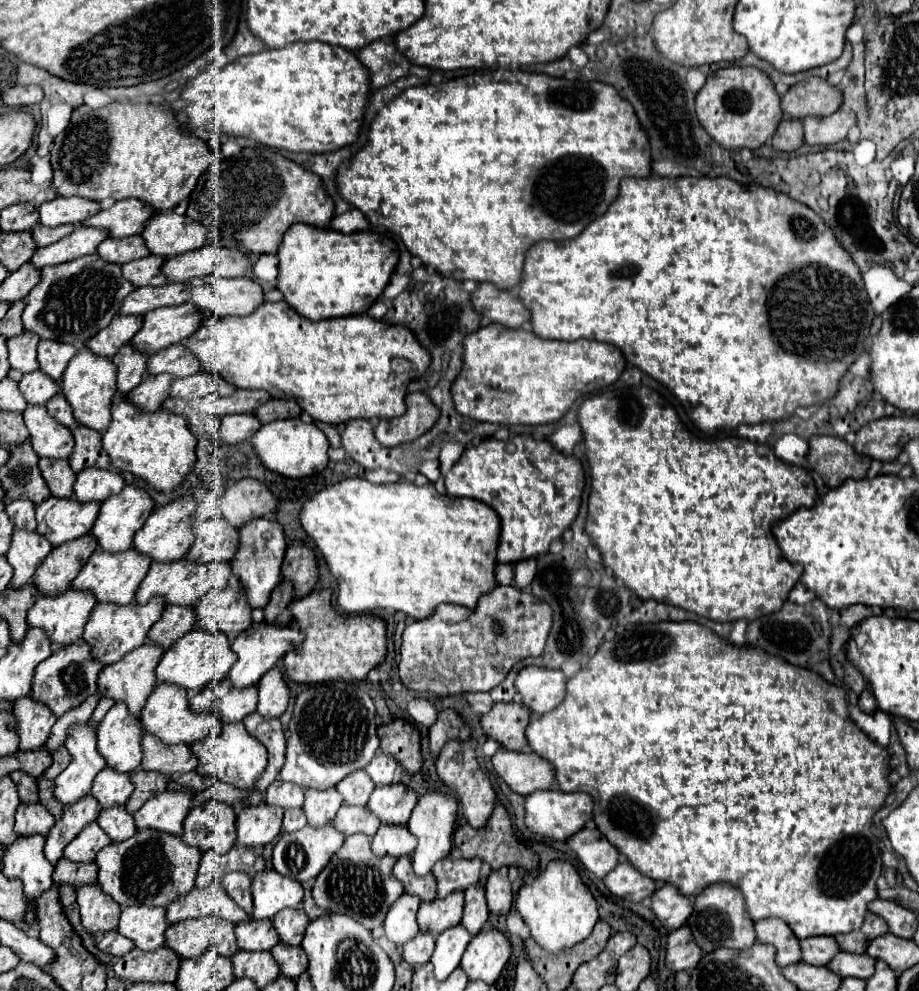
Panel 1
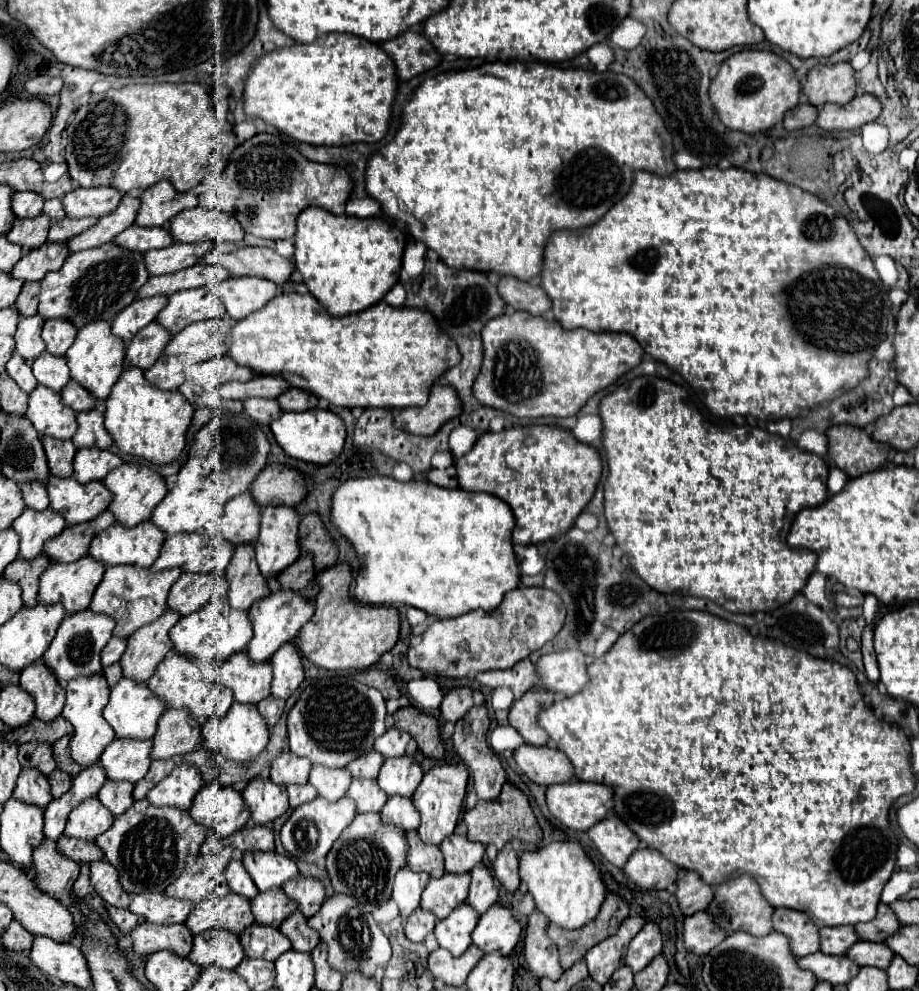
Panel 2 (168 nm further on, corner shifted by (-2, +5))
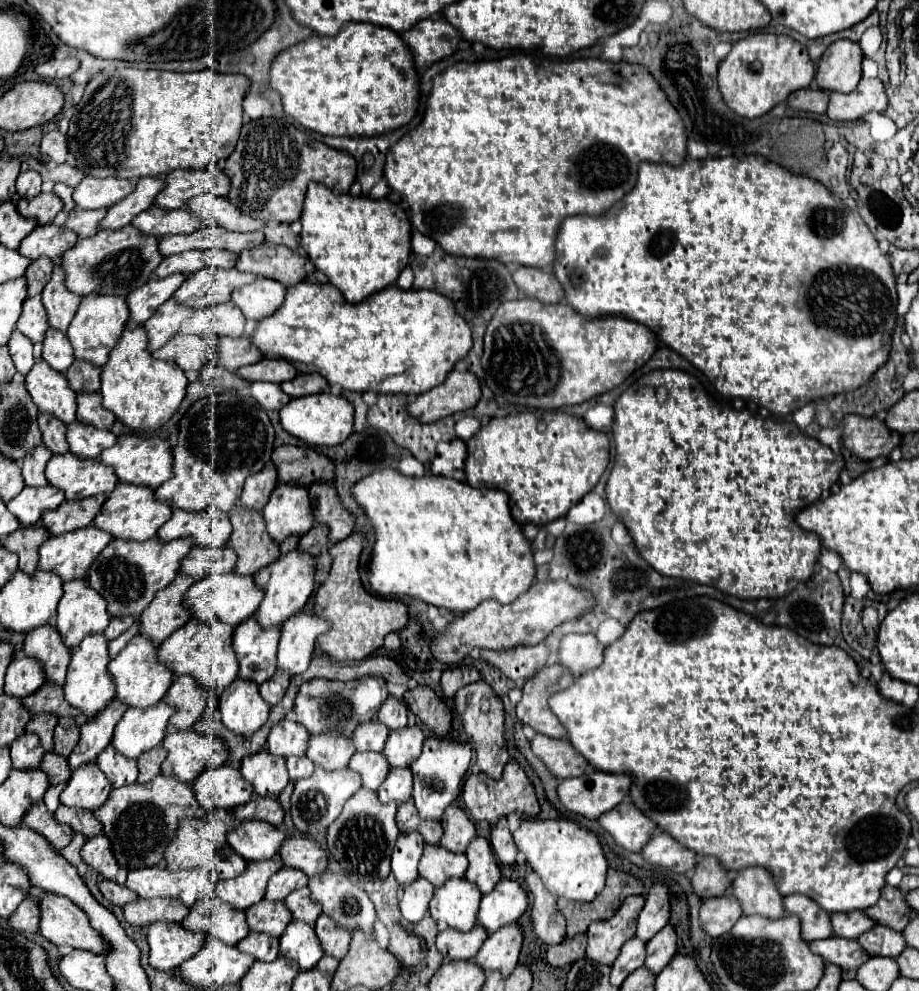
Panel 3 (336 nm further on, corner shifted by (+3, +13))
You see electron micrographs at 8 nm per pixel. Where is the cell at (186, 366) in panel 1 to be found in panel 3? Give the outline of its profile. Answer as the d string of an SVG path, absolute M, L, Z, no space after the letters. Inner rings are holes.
M232 303L212 305L196 311L190 319L186 319L180 327L180 333L190 335L218 335L218 337L242 337L244 335L244 315Z

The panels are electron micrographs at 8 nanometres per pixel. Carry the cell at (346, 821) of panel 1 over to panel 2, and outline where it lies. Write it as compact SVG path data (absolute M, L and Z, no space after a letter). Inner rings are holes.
M355 779L347 791L347 795L355 801L357 813L381 813L387 795L379 791L377 781L365 781L365 779Z

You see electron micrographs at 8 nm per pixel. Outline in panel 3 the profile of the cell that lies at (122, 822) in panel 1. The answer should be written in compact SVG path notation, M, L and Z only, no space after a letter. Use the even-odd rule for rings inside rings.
M108 743L106 749L98 755L96 763L98 763L98 767L104 771L104 775L112 781L114 787L122 787L122 785L134 783L136 777L138 777L136 761L124 757L122 753L118 753L110 743Z

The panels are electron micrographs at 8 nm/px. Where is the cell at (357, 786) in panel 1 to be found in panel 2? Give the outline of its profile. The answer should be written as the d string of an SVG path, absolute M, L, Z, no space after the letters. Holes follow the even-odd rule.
M369 751L367 755L363 755L363 759L355 759L355 763L349 763L347 771L353 779L377 779L381 765L383 757L375 755L375 751Z

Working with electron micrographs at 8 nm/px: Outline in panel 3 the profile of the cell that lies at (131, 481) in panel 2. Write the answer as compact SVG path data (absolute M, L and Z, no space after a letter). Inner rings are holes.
M124 433L118 435L116 445L108 447L100 453L100 461L104 465L114 467L116 475L124 483L136 483L136 485L148 485L152 489L158 489L166 479L172 477L172 449L168 439L160 439L158 435L144 437L136 433Z

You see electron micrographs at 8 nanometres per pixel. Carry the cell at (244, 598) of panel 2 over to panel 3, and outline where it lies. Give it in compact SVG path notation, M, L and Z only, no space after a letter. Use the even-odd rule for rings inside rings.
M236 503L230 511L230 521L232 521L230 545L238 555L236 571L240 575L248 575L248 573L254 575L264 565L280 557L278 543L270 539L260 511L246 509Z

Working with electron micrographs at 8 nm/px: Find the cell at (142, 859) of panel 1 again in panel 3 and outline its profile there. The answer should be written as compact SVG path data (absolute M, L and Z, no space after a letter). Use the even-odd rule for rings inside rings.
M160 773L150 783L130 783L112 789L108 801L94 815L104 825L104 835L110 839L118 863L134 869L146 863L164 863L164 847L174 839L180 819L192 819L198 809L192 785Z

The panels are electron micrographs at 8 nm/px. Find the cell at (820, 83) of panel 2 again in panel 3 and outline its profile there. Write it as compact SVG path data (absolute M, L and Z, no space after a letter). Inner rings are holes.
M850 39L834 41L816 69L816 83L828 94L831 92L850 93L856 89L862 77L864 53L858 43Z

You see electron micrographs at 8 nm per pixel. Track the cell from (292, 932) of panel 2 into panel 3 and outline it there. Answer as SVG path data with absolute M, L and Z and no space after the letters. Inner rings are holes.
M302 887L302 889L294 891L294 893L290 893L284 903L292 911L294 919L306 921L310 925L314 925L316 919L318 919L318 915L322 913L322 905L310 899L310 889L308 887Z

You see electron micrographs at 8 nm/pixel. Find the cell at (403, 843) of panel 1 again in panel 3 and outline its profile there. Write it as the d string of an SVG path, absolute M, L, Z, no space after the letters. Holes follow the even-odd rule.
M392 767L388 771L388 777L384 779L384 783L378 789L378 797L382 799L382 803L388 803L388 801L404 803L404 801L412 799L410 767Z

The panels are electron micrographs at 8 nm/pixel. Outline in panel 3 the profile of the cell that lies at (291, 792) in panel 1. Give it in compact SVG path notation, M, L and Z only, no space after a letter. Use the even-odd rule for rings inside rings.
M284 717L270 729L268 751L272 755L280 755L280 757L304 755L306 739L308 739L308 731L292 717Z

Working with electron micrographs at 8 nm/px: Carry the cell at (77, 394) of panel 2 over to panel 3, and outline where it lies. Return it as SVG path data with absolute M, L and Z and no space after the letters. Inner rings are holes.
M76 359L70 365L70 369L66 371L66 379L76 393L98 391L100 389L100 373L102 373L102 369L98 365Z

